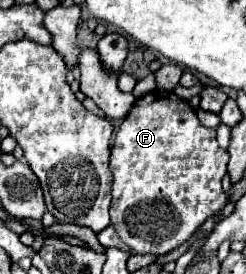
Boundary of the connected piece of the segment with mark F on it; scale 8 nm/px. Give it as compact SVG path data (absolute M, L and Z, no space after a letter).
M153 89L151 93L139 97L117 129L111 145L109 169L113 175L113 201L109 213L119 239L135 253L155 255L165 255L185 243L207 217L215 215L229 203L221 187L221 179L227 171L227 159L227 151L217 145L215 129L203 127L187 101L161 89Z

